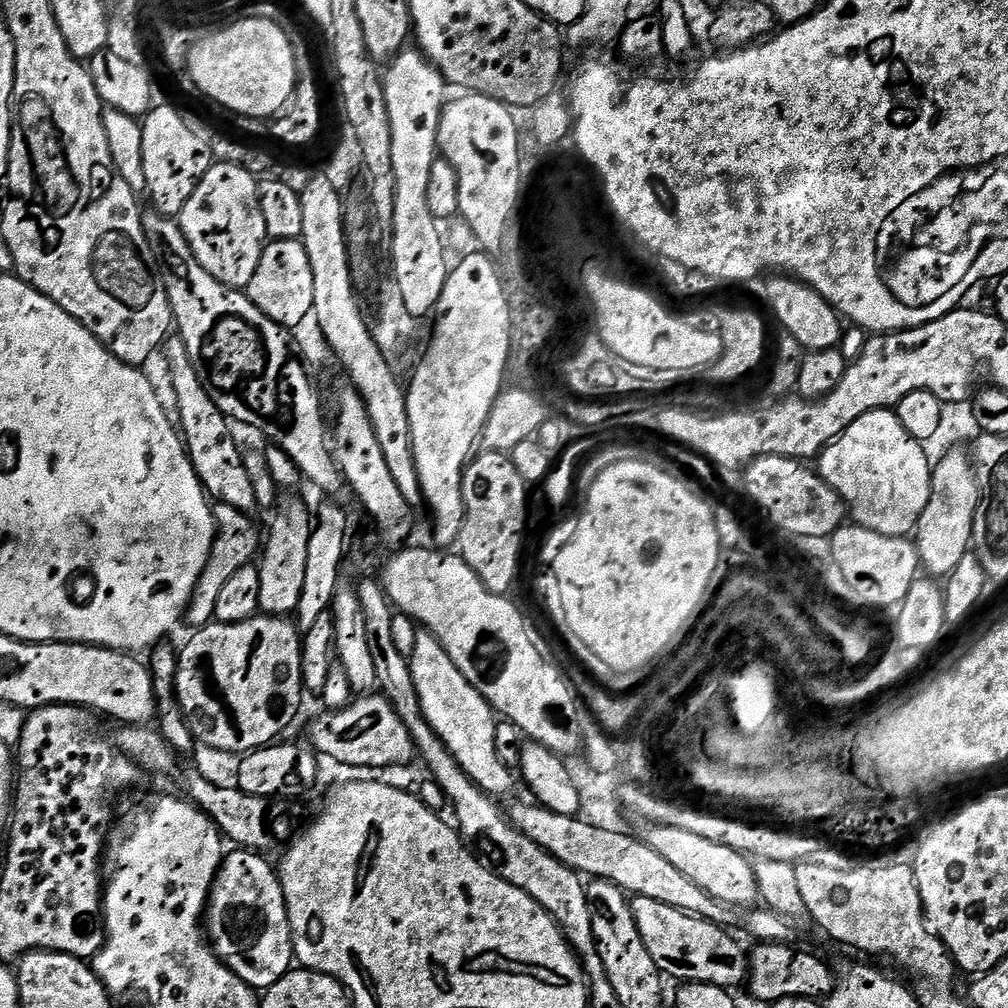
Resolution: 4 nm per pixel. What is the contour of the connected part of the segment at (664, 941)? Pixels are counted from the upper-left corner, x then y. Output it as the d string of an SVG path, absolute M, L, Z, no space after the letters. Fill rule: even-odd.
M632 896L632 913L634 922L638 922L638 934L642 934L642 942L646 942L646 950L650 950L650 958L658 966L665 977L673 976L676 982L691 982L693 984L713 984L719 988L736 990L748 979L749 953L731 936L731 931L721 925L704 920L700 916L691 916L688 912L678 910L674 906L666 906L666 902L654 902L654 898Z

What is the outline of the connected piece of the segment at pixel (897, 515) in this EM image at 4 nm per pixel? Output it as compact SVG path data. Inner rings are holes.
M879 408L873 412L862 414L838 437L828 445L818 457L818 471L822 479L844 500L847 515L852 516L859 527L874 530L887 536L911 537L916 524L922 518L922 510L926 510L926 502L930 502L932 489L933 465L928 464L928 456L924 453L925 445L906 434L906 426L898 422L895 411Z

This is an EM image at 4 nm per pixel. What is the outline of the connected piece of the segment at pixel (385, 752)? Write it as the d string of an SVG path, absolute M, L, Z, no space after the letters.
M360 694L344 708L328 710L308 728L311 747L348 768L396 768L417 759L410 730L383 694Z

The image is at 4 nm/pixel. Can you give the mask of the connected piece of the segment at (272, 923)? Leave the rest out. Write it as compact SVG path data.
M232 850L225 855L224 861L220 863L220 869L216 875L216 881L212 884L212 893L208 896L208 907L206 909L206 936L210 941L210 947L216 953L216 957L220 959L225 966L234 974L238 974L238 978L242 978L242 982L246 982L252 988L257 990L267 990L270 986L274 986L274 982L278 982L293 967L294 953L292 951L292 931L290 930L290 918L286 910L286 898L282 894L282 886L280 885L280 873L268 860L263 860L261 853L256 850Z

